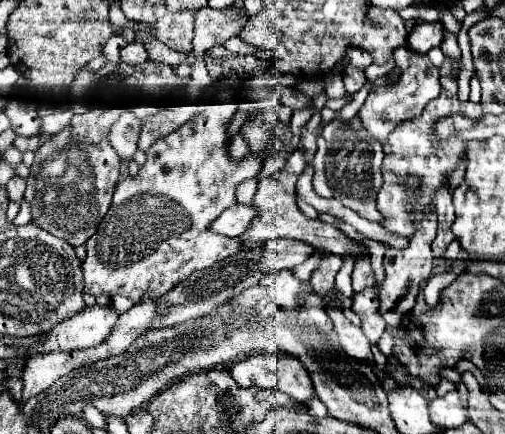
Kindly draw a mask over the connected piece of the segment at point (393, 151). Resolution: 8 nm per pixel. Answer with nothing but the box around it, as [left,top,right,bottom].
[376,57,484,237]

